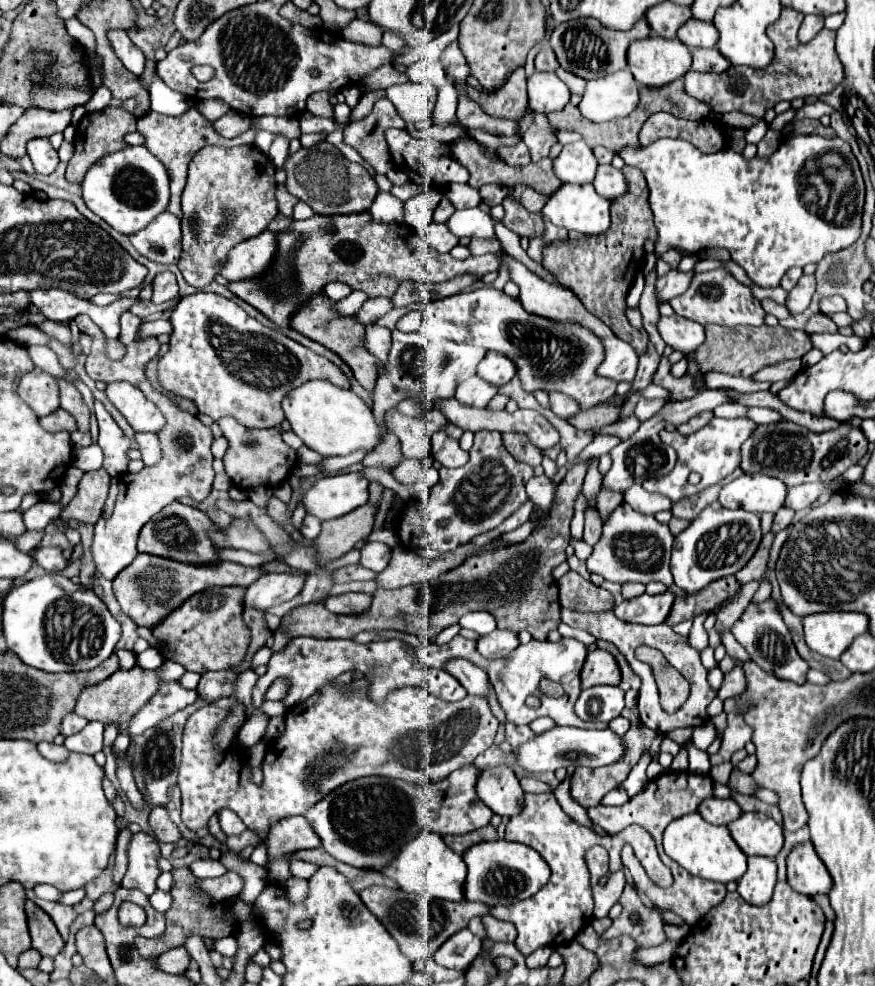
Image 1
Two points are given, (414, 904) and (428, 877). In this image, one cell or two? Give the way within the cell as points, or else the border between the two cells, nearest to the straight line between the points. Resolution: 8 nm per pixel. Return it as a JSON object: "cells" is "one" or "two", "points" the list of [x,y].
{"cells":"two","points":[[401,890],[403,892],[420,894],[421,896],[427,897],[428,899],[443,899],[455,902],[460,902],[464,899]]}

